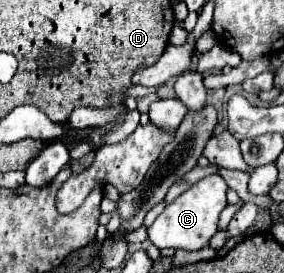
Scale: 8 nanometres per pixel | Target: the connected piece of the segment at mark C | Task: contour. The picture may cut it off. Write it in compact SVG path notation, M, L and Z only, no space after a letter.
M212 174L202 178L190 190L180 194L174 202L166 206L166 210L154 220L152 228L148 228L148 236L158 248L182 248L182 250L200 250L208 246L208 240L218 230L218 216L226 208L226 192L228 186L222 176Z

